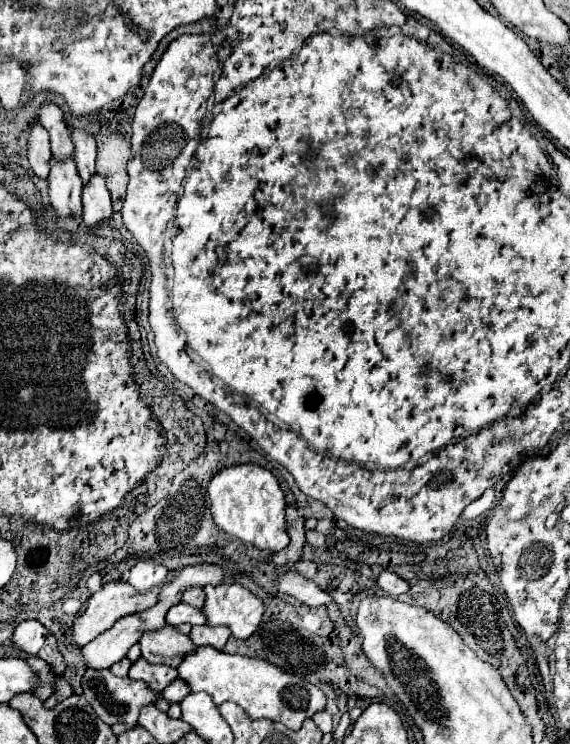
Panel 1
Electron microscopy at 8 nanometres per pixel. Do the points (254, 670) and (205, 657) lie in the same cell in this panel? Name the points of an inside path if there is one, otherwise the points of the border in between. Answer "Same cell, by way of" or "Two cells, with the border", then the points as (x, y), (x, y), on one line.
Same cell, by way of (237, 672)

